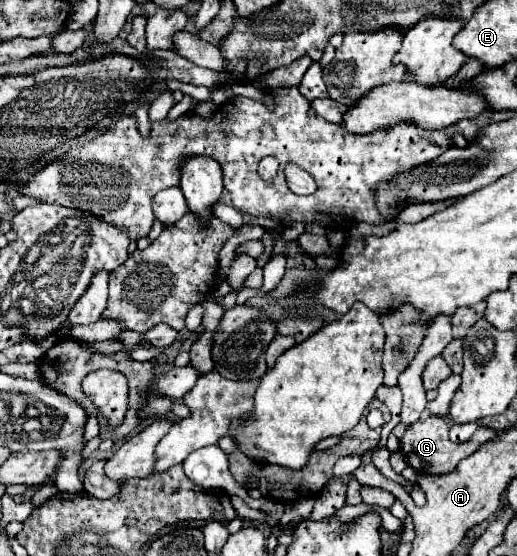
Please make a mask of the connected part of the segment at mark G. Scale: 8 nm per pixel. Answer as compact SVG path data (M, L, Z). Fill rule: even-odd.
M436 415L428 417L426 421L416 421L416 423L412 423L412 425L406 429L404 437L400 439L400 449L402 449L402 453L406 455L408 465L414 467L418 473L426 473L426 475L450 473L450 471L454 471L454 467L456 467L464 457L472 455L480 445L484 445L486 441L490 441L490 439L494 439L494 437L498 435L494 429L478 427L470 441L466 441L466 443L454 443L454 441L450 441L450 437L448 437L450 425L452 425L450 419L446 419L446 417L436 417Z

